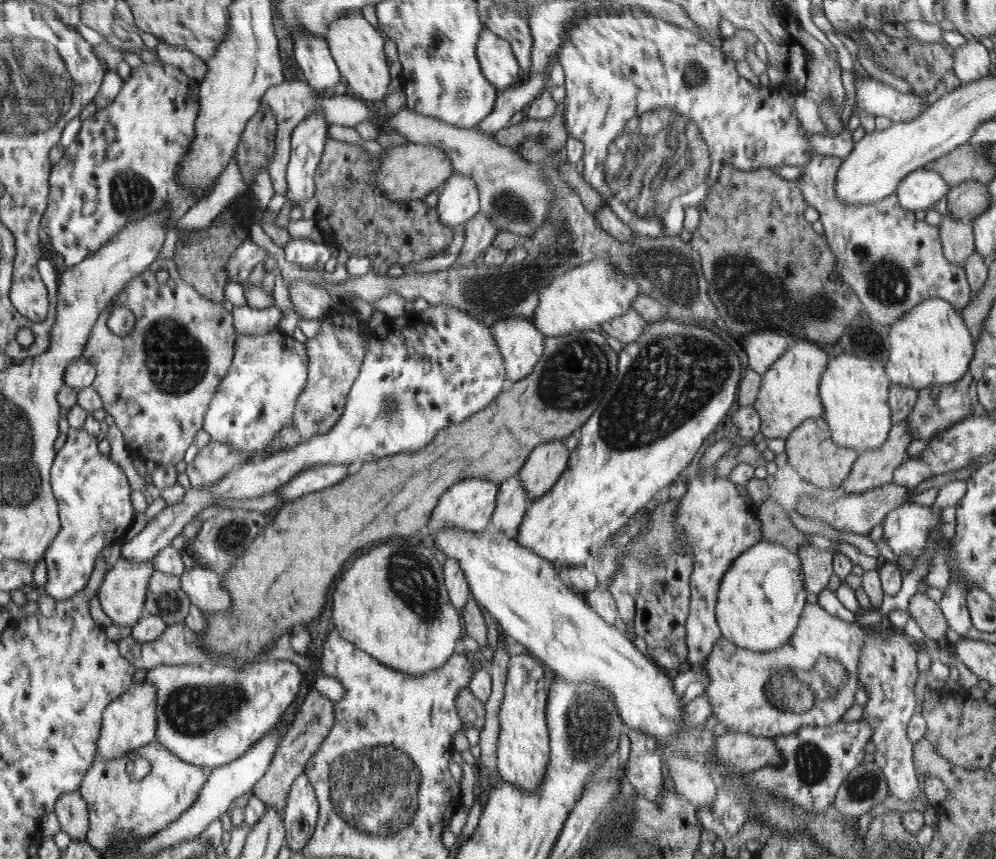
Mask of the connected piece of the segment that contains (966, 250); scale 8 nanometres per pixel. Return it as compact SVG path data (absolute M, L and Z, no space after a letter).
M951 214L942 217L939 226L944 257L952 265L966 265L966 258L975 251L973 226L954 219Z

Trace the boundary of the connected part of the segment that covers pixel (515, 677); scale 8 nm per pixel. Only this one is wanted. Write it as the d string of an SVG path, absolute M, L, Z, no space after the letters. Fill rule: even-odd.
M522 653L509 658L504 697L498 711L500 731L496 764L504 781L524 791L536 791L548 772L551 758L550 730L547 728L546 676L534 658Z

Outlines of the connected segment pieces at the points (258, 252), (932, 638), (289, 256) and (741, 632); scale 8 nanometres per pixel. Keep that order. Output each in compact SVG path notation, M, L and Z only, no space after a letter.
M251 240L245 241L233 253L232 259L227 261L226 273L228 273L228 280L242 284L248 280L254 266L268 257L269 253L260 246L253 244Z
M919 590L910 598L908 610L930 644L945 642L948 622L940 604L934 602L925 592Z
M308 238L290 239L285 247L286 260L297 263L305 270L325 270L325 263L332 259L331 245L312 242Z
M768 543L757 544L756 548L747 548L728 568L722 583L719 585L718 600L716 600L716 617L722 636L738 646L744 646L752 651L771 651L782 647L796 632L800 615L807 603L807 591L803 583L800 552L792 552L788 544Z

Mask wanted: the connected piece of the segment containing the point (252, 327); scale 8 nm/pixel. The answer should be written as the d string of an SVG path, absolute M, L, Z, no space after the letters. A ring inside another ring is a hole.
M236 306L232 310L234 326L238 336L240 334L266 334L266 332L278 330L278 321L282 319L282 310L278 306L270 306L265 309L256 309L246 306Z

